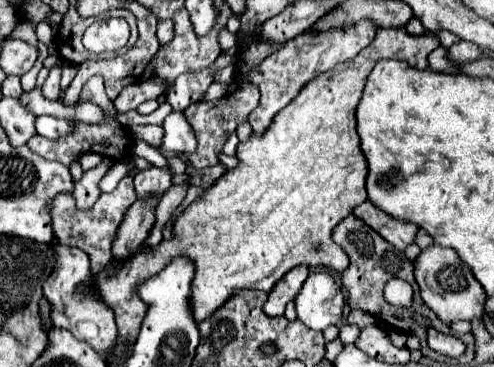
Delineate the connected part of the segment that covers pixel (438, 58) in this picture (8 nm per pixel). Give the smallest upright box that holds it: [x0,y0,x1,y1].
[429,47,463,73]

